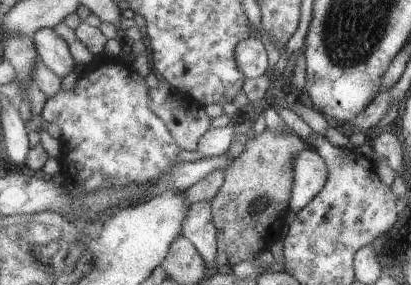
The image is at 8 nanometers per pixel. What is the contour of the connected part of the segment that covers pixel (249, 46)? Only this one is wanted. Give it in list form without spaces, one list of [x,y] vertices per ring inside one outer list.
[[[247,38],[240,41],[234,49],[237,69],[246,78],[258,78],[265,75],[268,67],[267,52],[261,41]]]

